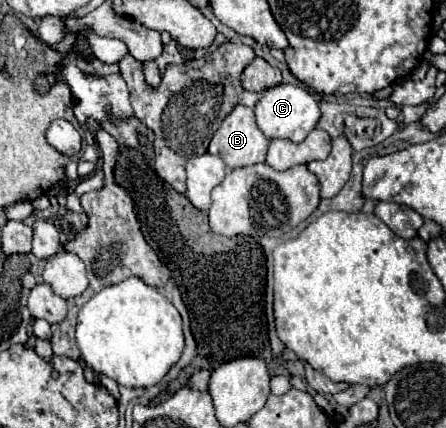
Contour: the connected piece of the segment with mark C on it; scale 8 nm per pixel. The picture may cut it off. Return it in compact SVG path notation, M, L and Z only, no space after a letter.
M278 84L268 88L264 96L258 100L254 112L256 112L256 124L268 140L288 138L292 142L302 142L308 136L308 132L316 128L320 120L320 108L316 98L310 96L304 88L288 86L288 84Z

